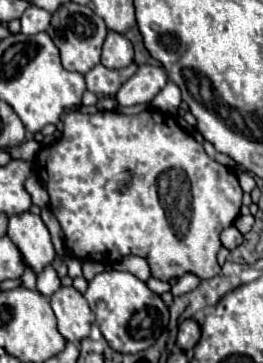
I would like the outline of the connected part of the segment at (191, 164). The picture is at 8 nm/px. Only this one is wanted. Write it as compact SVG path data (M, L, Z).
M146 109L138 115L122 115L118 111L98 111L92 115L84 115L78 111L68 113L64 117L64 131L62 131L60 141L56 141L54 145L42 147L36 157L36 165L42 171L38 175L46 185L46 191L50 195L50 209L56 215L56 219L64 231L66 249L72 257L82 259L82 261L90 259L90 261L98 261L102 265L110 265L114 261L120 261L126 255L138 255L148 261L148 265L152 269L152 277L156 277L160 281L168 281L170 277L182 277L184 273L194 273L200 279L208 279L208 277L214 277L220 273L220 267L216 263L216 255L218 255L222 243L220 243L218 235L222 229L234 225L234 219L238 217L240 207L242 207L242 189L238 185L236 175L228 167L224 167L222 163L210 159L206 155L204 147L196 139L192 139L188 133L184 133L174 117L164 115L156 109Z

